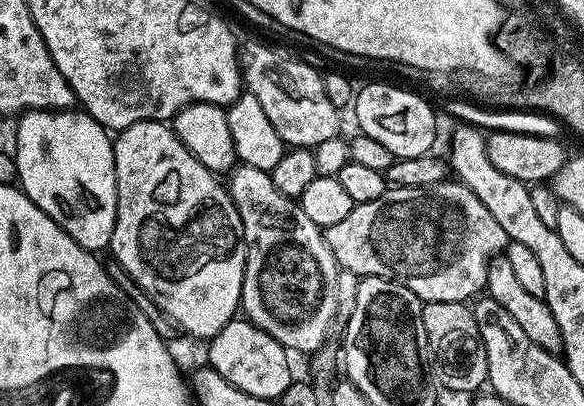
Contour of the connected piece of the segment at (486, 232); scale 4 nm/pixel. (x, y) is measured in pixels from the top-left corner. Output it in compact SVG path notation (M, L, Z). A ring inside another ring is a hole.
M446 179L422 189L386 188L384 199L367 203L363 206L363 213L373 217L377 209L381 212L381 222L374 229L358 235L362 253L357 249L351 250L347 267L358 275L388 275L392 280L406 285L422 303L468 302L476 298L485 289L485 280L494 257L502 256L510 242L491 211L487 211L472 191L456 179ZM433 204L441 205L441 238L437 241L438 246L429 245L424 249L421 245L437 237L433 230Z

